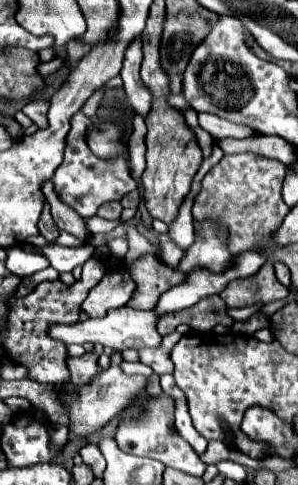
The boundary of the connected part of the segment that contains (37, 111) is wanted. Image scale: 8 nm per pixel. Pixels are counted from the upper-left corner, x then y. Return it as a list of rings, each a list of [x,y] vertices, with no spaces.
[[[33,100],[29,104],[23,106],[23,112],[39,126],[39,128],[47,128],[47,110],[49,110],[49,102],[47,100]]]

